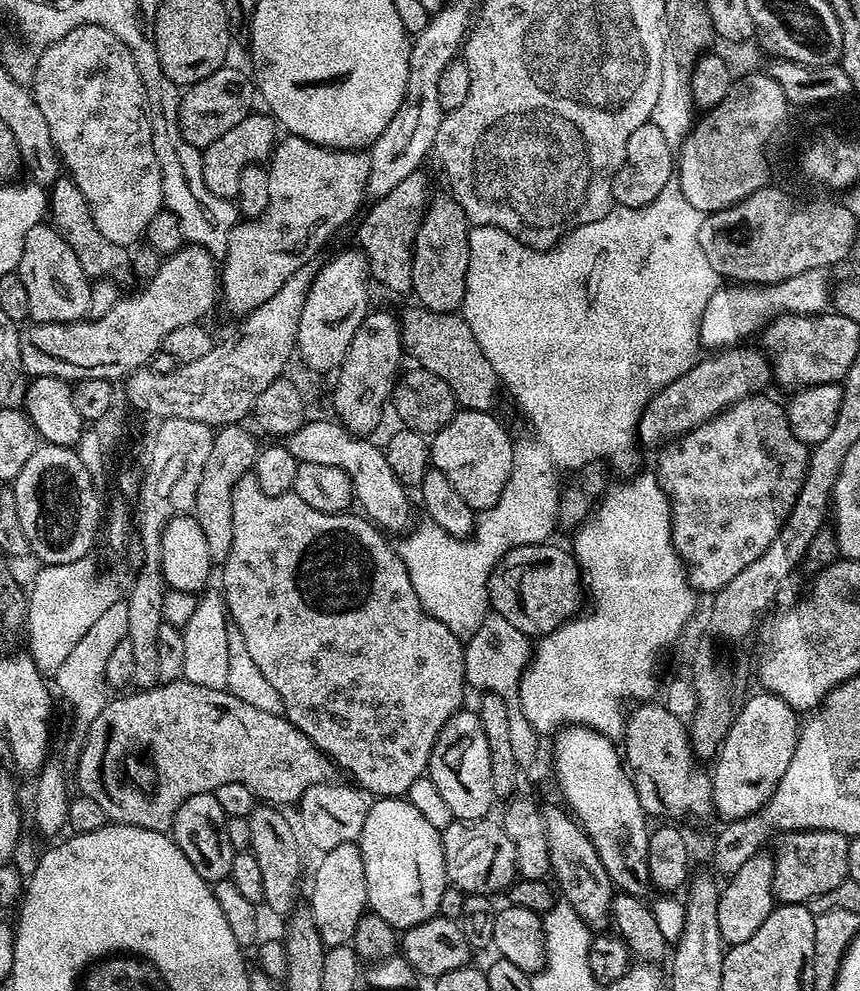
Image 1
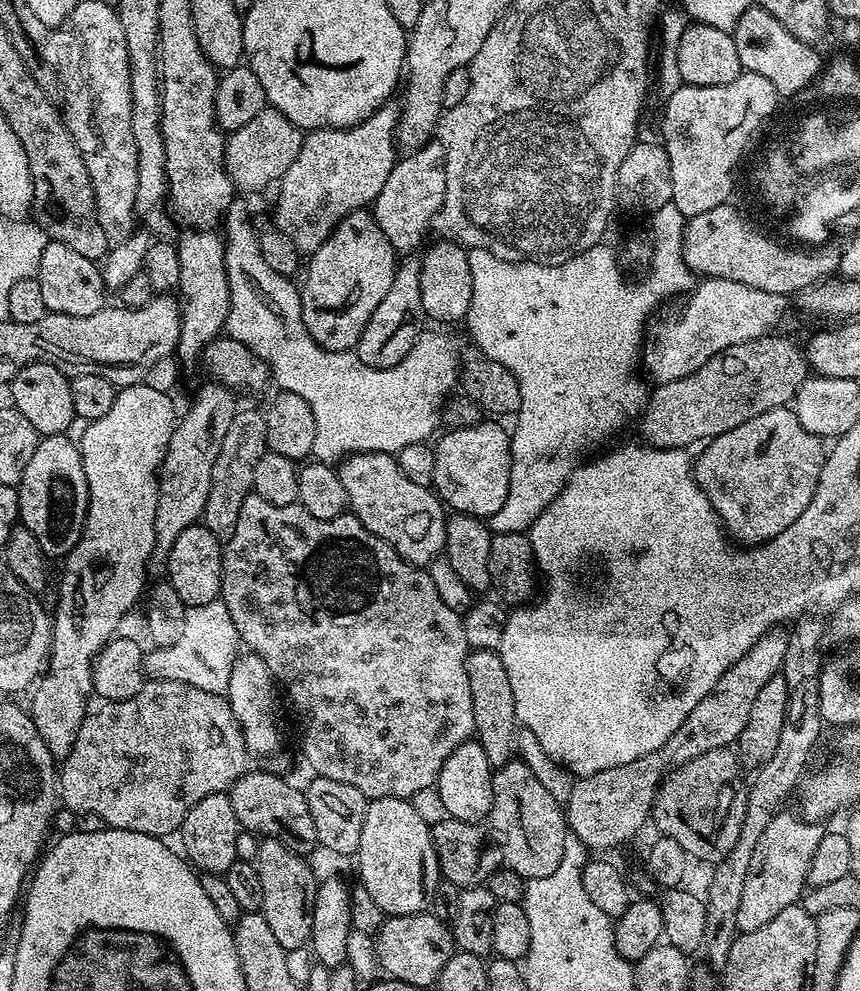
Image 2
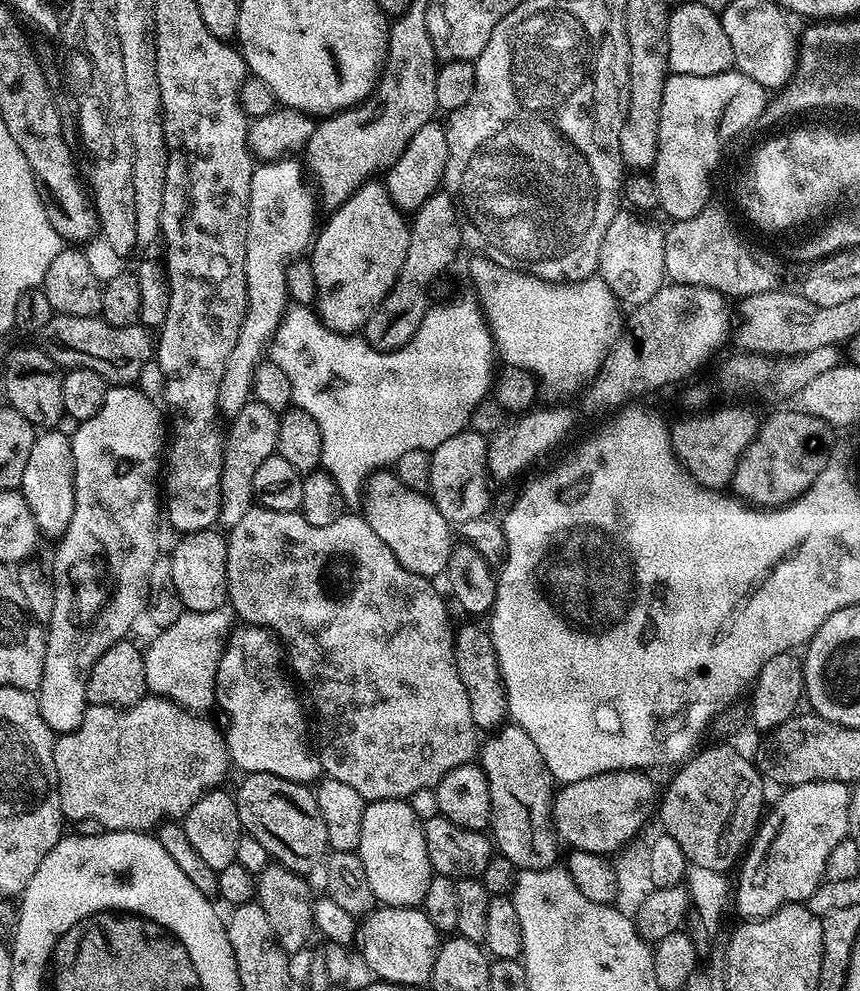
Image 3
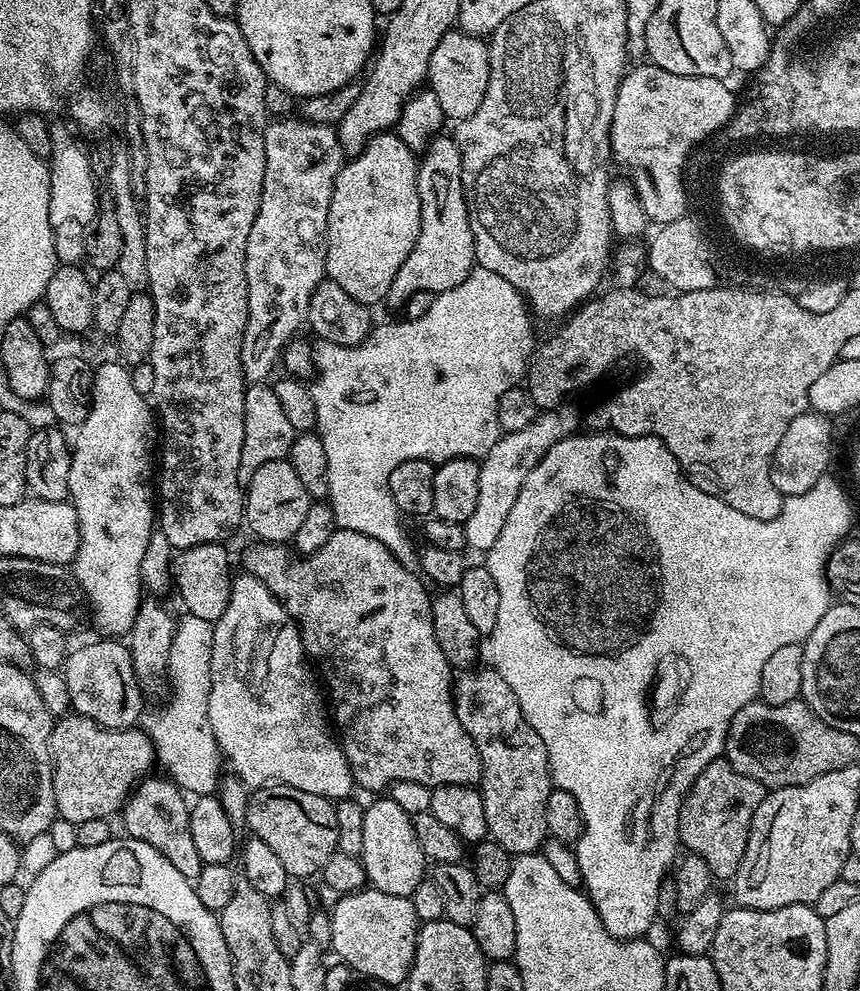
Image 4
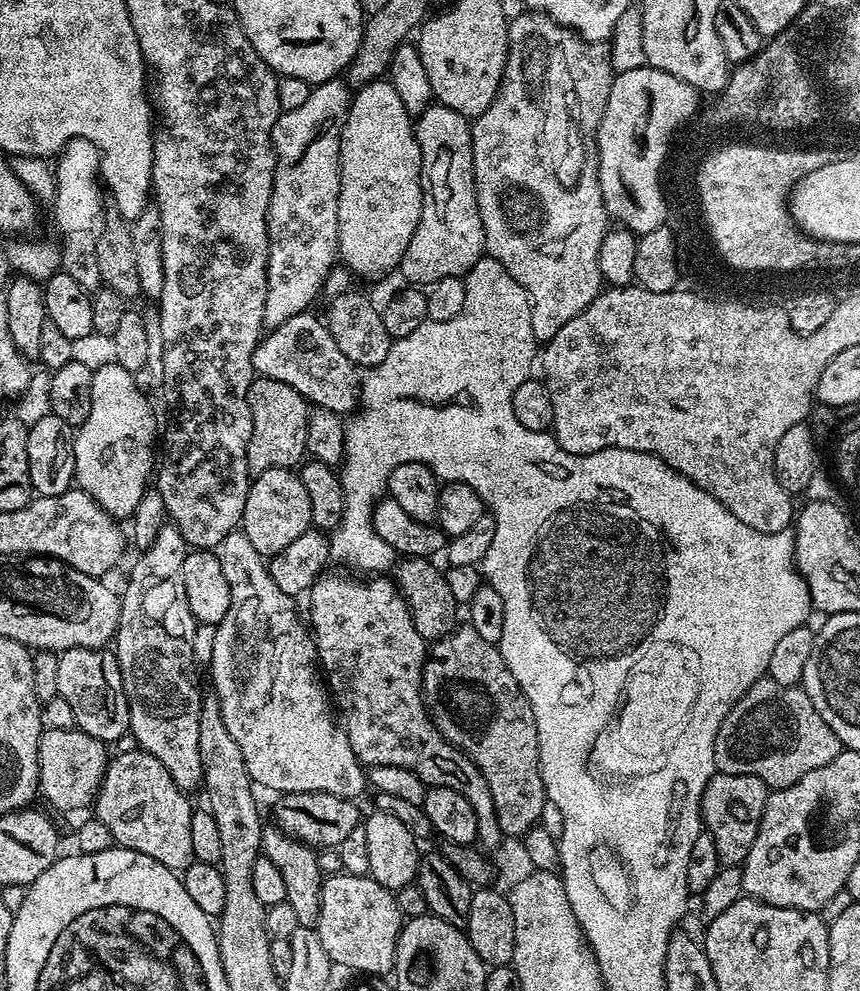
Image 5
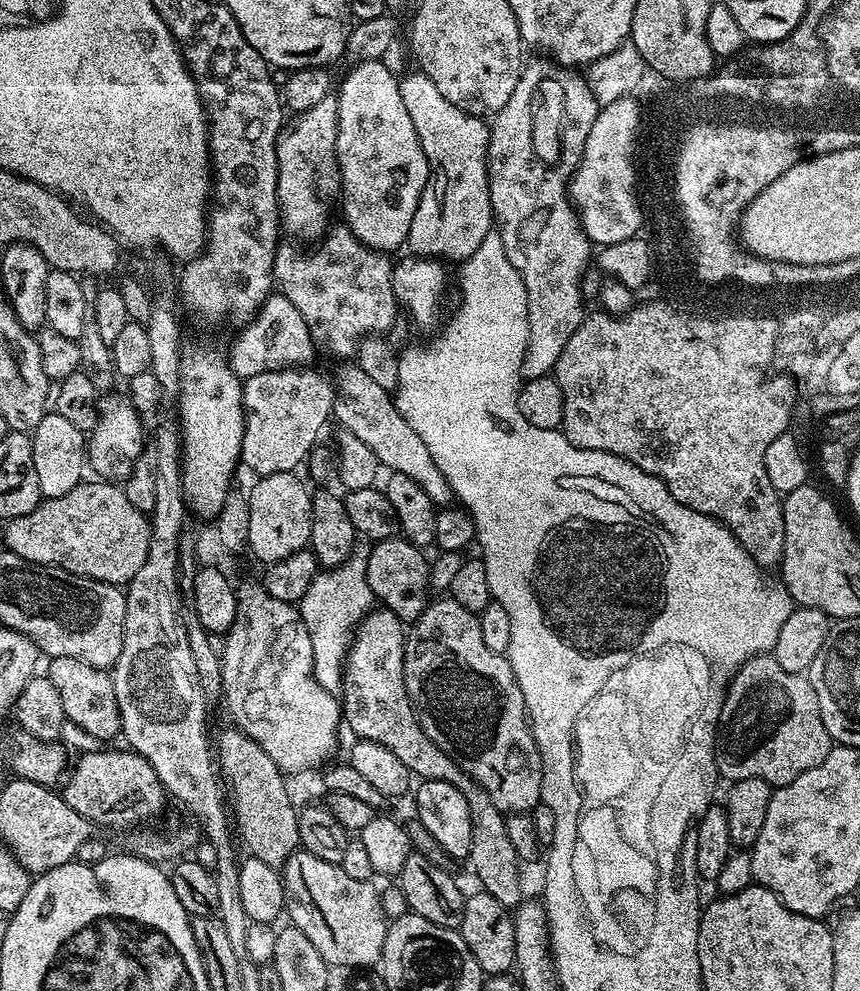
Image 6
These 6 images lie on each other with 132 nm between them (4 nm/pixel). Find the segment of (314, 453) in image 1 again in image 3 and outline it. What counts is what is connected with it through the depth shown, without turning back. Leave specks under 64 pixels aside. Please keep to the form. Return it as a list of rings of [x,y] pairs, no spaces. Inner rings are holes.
[[[381,470],[369,480],[366,504],[367,500],[368,509],[362,512],[364,519],[370,530],[390,546],[402,566],[431,580],[447,571],[454,547],[454,528],[438,514],[438,506],[434,506],[432,499],[425,493],[410,490],[410,486],[402,486],[395,471]]]

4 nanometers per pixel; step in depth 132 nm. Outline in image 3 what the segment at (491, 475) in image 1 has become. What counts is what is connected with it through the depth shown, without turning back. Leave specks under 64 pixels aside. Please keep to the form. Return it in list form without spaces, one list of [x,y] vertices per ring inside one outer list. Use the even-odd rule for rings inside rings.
[[[465,430],[454,434],[454,438],[446,438],[437,448],[431,449],[432,461],[430,462],[430,486],[427,495],[438,506],[438,514],[446,518],[449,524],[459,526],[471,519],[487,517],[489,515],[488,503],[491,502],[492,496],[488,493],[488,484],[490,477],[488,474],[488,440],[479,436],[476,432]]]

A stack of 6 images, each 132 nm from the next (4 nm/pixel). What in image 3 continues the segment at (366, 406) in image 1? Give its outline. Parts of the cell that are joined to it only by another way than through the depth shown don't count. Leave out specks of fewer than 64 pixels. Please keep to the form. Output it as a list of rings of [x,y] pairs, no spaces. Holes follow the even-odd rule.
[[[437,190],[430,198],[426,198],[426,202],[422,202],[422,206],[411,217],[410,227],[412,237],[410,250],[406,250],[406,262],[402,262],[402,270],[394,286],[386,294],[378,310],[370,314],[362,329],[364,339],[380,352],[398,350],[406,346],[410,338],[414,338],[430,307],[428,287],[455,262],[456,251],[462,248],[460,217],[452,195],[446,190]]]

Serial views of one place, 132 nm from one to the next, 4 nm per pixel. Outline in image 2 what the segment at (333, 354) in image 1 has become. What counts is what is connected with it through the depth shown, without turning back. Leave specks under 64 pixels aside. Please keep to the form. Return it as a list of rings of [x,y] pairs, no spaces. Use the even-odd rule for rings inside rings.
[[[371,211],[351,212],[318,250],[311,253],[308,273],[300,288],[302,318],[310,338],[335,352],[355,349],[370,314],[386,298],[398,267],[398,253],[390,246]]]

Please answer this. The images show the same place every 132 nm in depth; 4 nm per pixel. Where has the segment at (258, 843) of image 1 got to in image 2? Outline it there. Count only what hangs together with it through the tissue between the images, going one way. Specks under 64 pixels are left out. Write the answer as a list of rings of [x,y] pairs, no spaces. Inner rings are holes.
[[[264,838],[260,841],[258,854],[254,861],[258,870],[258,878],[262,878],[262,906],[260,911],[263,912],[267,924],[270,925],[274,938],[278,938],[278,946],[282,946],[285,952],[305,947],[312,939],[312,915],[314,914],[318,876],[312,873],[311,866],[304,860],[307,859],[301,853],[282,846],[282,842]]]

